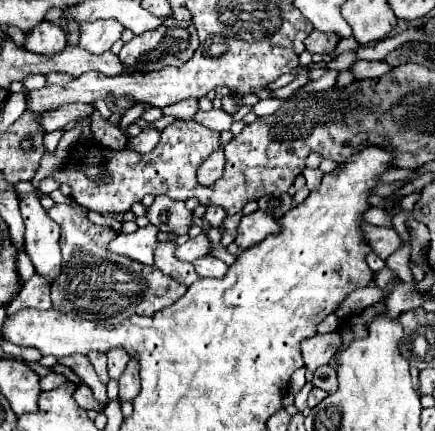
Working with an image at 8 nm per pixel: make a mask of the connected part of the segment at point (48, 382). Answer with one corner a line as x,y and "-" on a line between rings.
50,372
48,376
40,378
40,390
42,390
42,392
46,392
46,390
52,390
52,388
56,388
56,386
64,384
64,382
68,382
68,380
64,378
64,376
60,376
60,374
54,374
54,372

